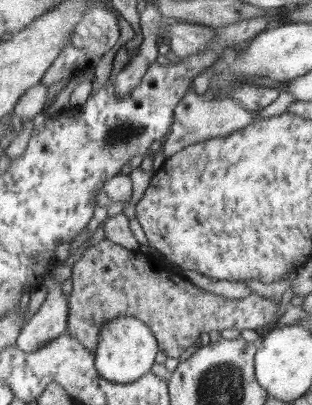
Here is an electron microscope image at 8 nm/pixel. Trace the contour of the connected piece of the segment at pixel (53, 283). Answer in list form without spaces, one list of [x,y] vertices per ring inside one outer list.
[[[47,274],[47,297],[42,306],[37,310],[33,317],[24,324],[19,337],[17,337],[16,343],[18,347],[23,351],[34,351],[44,344],[51,342],[51,340],[57,339],[62,333],[66,333],[69,330],[69,303],[68,296],[63,293],[62,282],[59,282],[55,278],[54,274]]]

